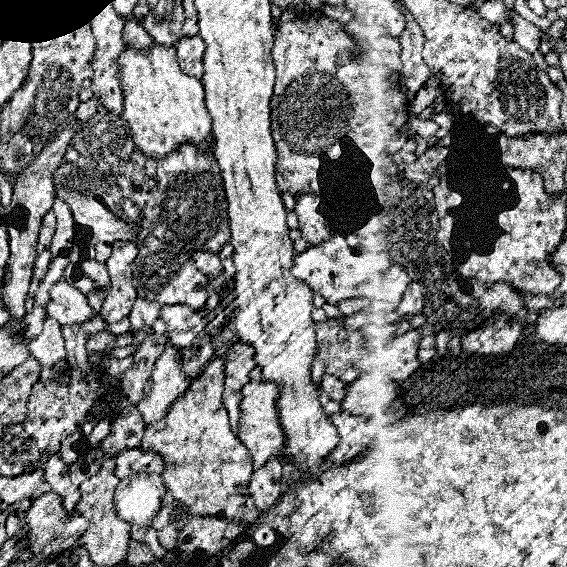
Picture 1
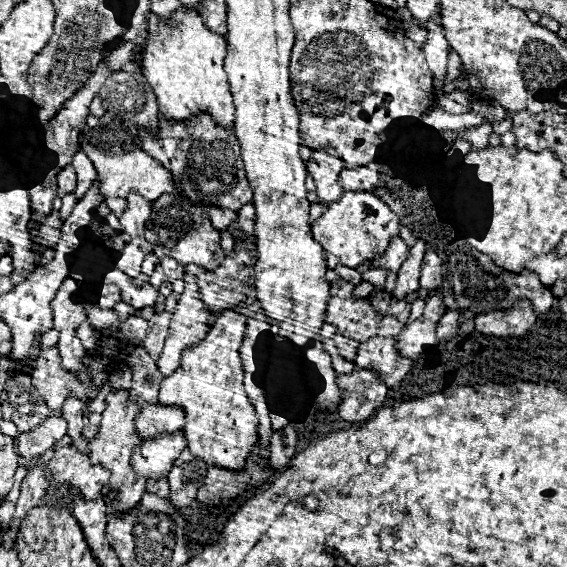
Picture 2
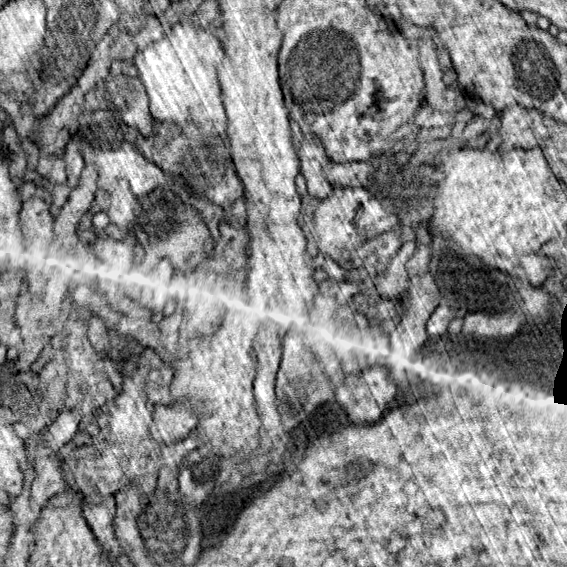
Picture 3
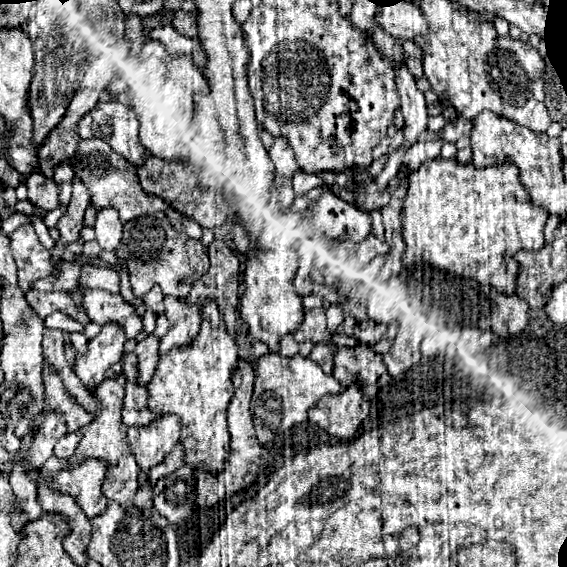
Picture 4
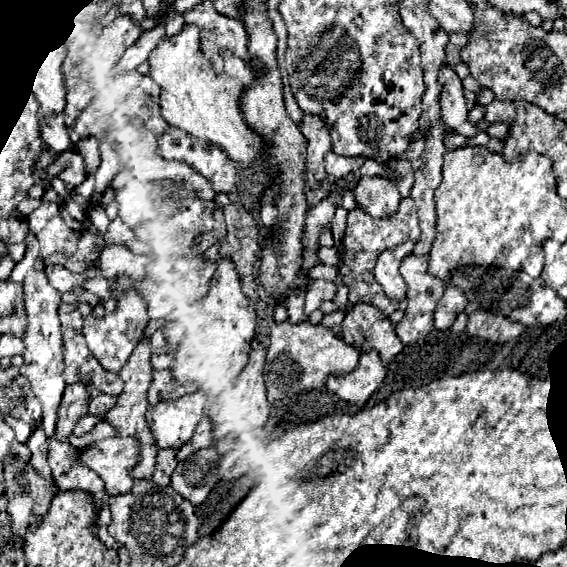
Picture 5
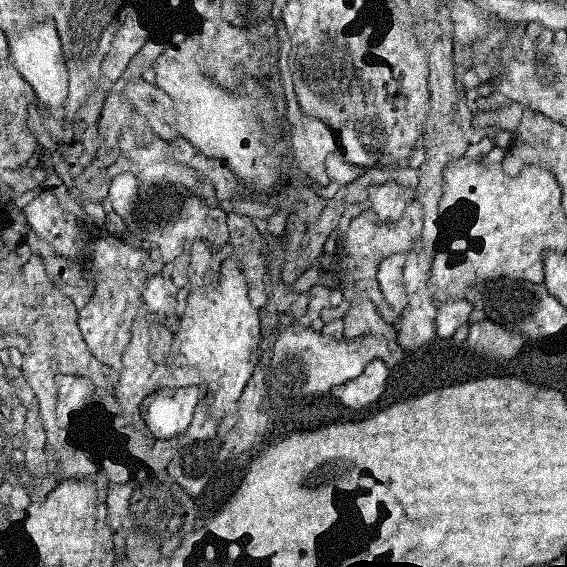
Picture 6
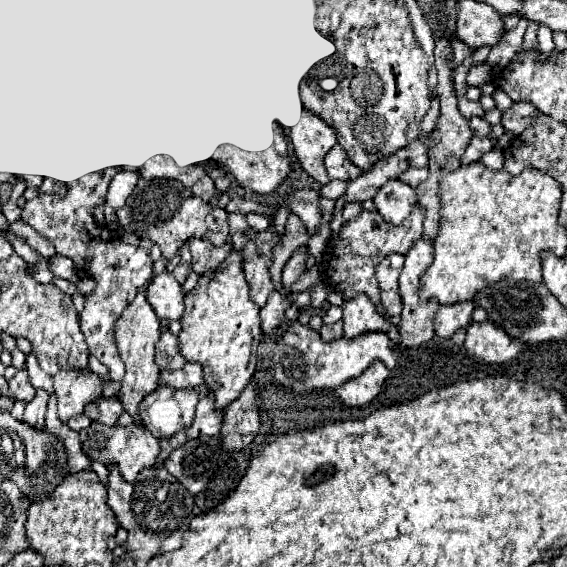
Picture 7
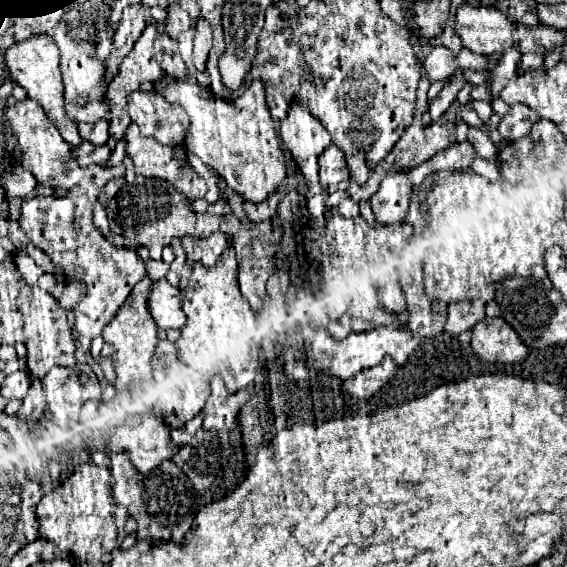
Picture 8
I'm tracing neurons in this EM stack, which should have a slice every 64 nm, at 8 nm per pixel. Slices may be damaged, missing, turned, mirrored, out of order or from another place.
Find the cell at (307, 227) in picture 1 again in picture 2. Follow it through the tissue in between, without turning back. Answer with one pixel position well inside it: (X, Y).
(324, 166)

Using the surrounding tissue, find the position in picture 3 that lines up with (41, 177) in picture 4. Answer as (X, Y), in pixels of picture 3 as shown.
(52, 147)

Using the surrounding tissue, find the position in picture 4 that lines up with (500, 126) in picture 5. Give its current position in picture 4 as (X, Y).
(466, 140)

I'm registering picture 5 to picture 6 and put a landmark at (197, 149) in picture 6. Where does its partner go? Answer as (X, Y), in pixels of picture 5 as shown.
(193, 141)

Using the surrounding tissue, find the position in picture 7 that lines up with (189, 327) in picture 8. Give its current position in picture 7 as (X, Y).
(197, 322)

